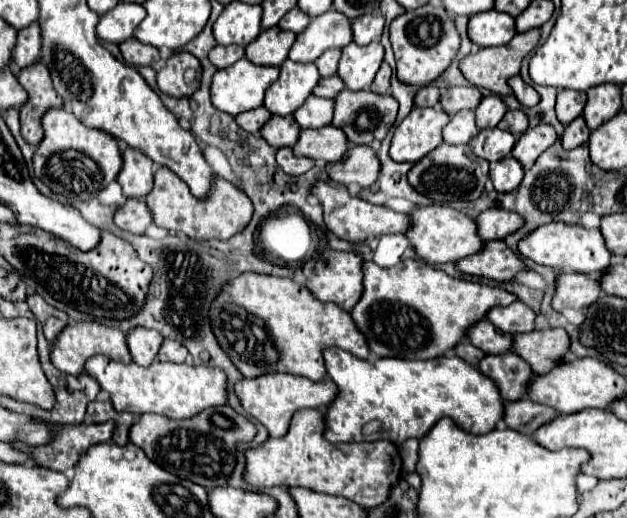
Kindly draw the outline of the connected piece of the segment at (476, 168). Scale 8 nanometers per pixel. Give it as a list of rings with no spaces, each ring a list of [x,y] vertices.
[[[440,144],[434,152],[430,152],[430,156],[426,156],[426,160],[420,160],[418,164],[414,164],[408,170],[408,182],[412,184],[414,190],[418,190],[420,194],[424,194],[426,198],[434,200],[434,202],[454,202],[454,200],[476,200],[480,198],[480,194],[484,192],[484,184],[488,180],[488,162],[486,160],[478,160],[472,152],[470,146],[448,146],[448,144]]]

